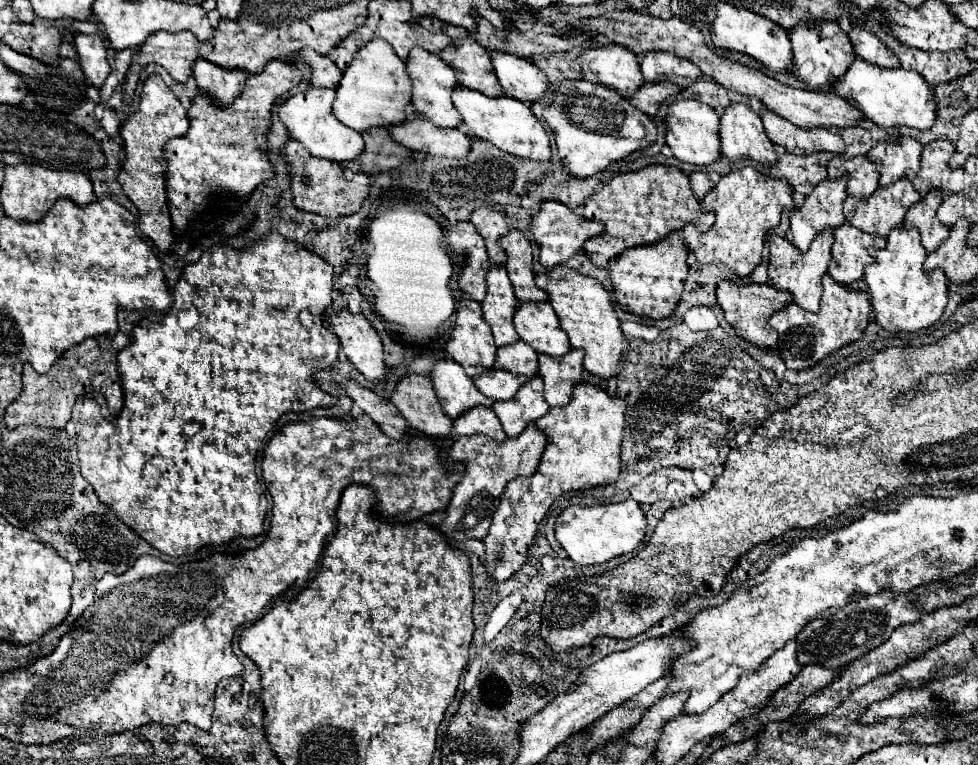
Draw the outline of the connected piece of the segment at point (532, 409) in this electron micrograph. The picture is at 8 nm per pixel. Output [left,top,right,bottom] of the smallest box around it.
[494,376,550,438]

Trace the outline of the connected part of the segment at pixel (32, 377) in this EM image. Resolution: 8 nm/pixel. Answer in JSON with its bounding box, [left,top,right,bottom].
[4,332,130,430]

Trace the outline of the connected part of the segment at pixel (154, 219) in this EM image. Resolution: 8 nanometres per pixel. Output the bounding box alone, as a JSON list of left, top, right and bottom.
[118,74,190,252]

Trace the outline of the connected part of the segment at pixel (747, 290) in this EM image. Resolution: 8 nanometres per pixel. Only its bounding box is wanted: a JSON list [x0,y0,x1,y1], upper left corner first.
[716,280,792,350]

